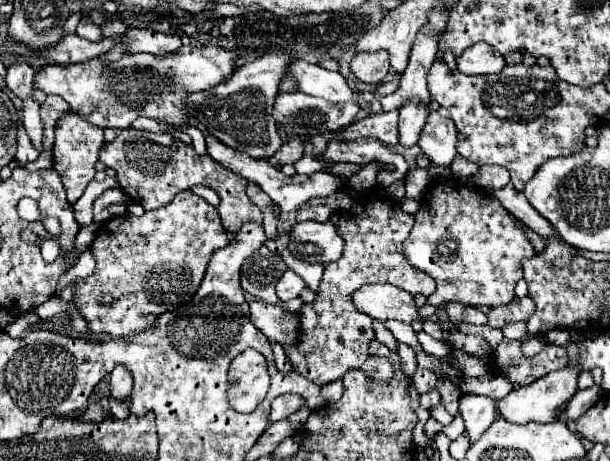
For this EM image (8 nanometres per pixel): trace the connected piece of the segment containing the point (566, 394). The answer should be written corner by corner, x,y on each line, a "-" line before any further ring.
570,330
570,345
567,347
568,364
562,370
550,372
538,380
534,380
534,384
526,384
526,386
518,386
514,390
510,390
502,400
498,400
498,416
502,416
504,420
510,420
514,424
526,424
526,422
540,422
540,424
548,424
552,420
556,420
562,404
566,404
578,390
576,382
578,382
579,370
576,368
576,358
578,358
578,346
576,342
582,340
582,334

